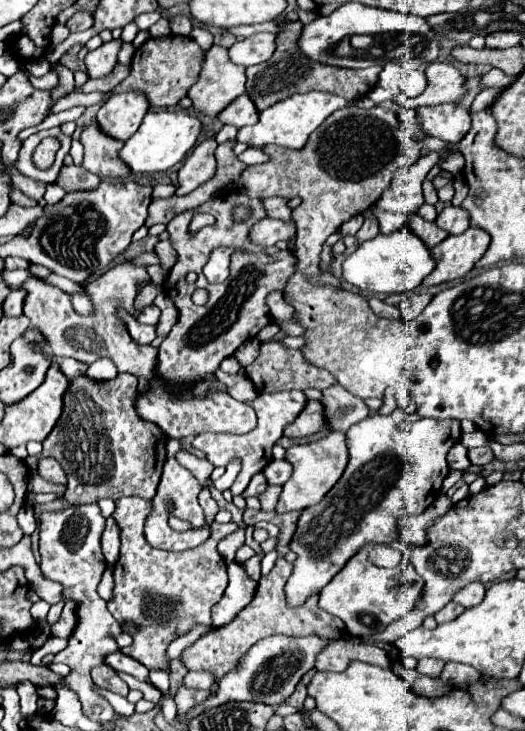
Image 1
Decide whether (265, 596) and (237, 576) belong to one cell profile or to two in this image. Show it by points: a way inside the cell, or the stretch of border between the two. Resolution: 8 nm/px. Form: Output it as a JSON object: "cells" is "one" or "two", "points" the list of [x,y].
{"cells":"two","points":[[215,628],[223,627],[230,623],[252,601],[257,591],[257,582]]}

